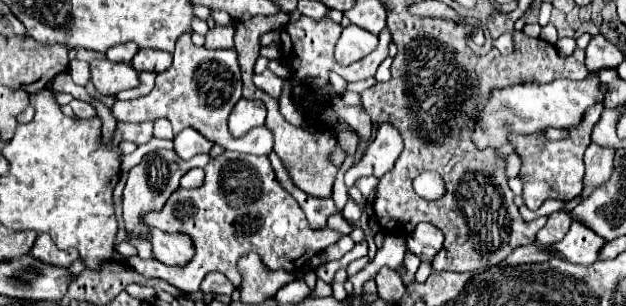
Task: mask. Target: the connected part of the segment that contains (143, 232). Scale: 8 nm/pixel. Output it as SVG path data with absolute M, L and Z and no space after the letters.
M167 150L163 156L157 156L155 160L143 160L135 168L129 170L129 178L125 184L123 192L123 220L125 220L125 230L127 230L127 240L131 238L149 238L149 226L145 224L143 216L149 212L157 212L165 206L169 196L179 188L179 180L185 172L191 168L203 168L209 162L209 156L197 154L193 158L193 164L177 164L179 156L173 150Z

